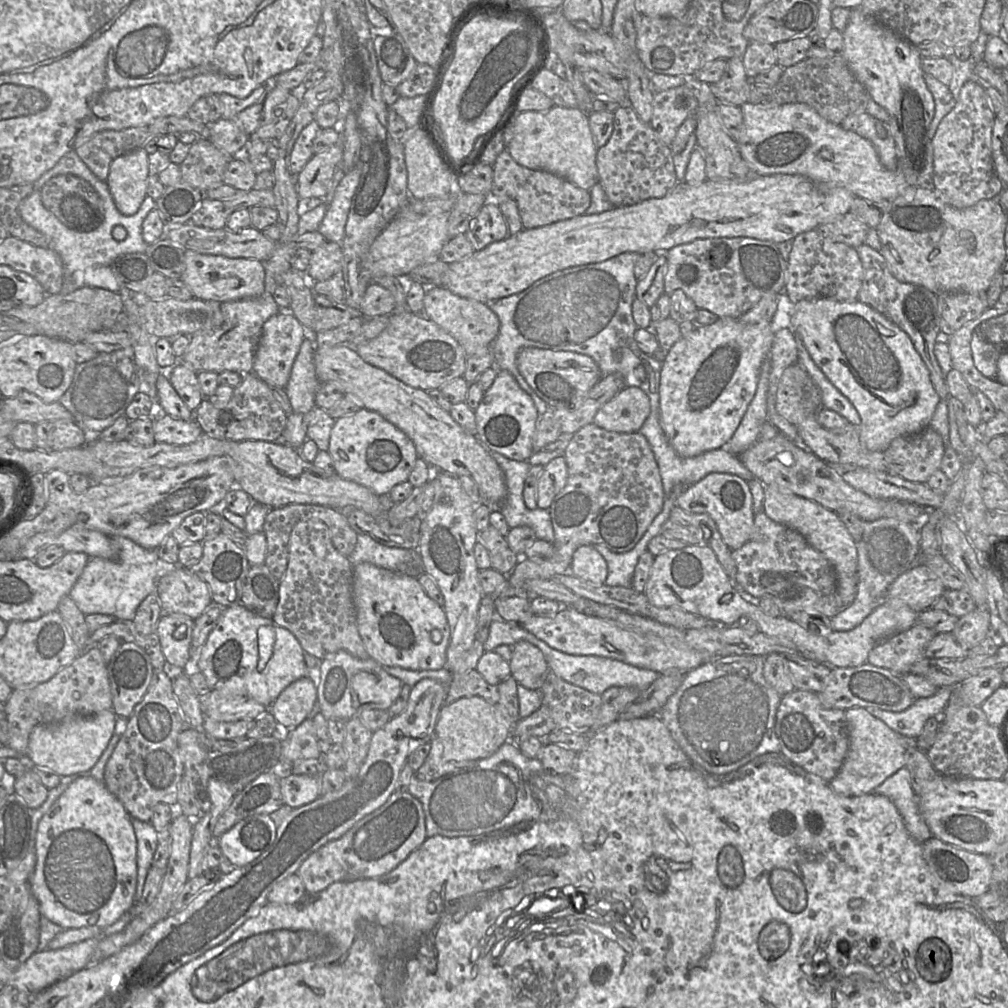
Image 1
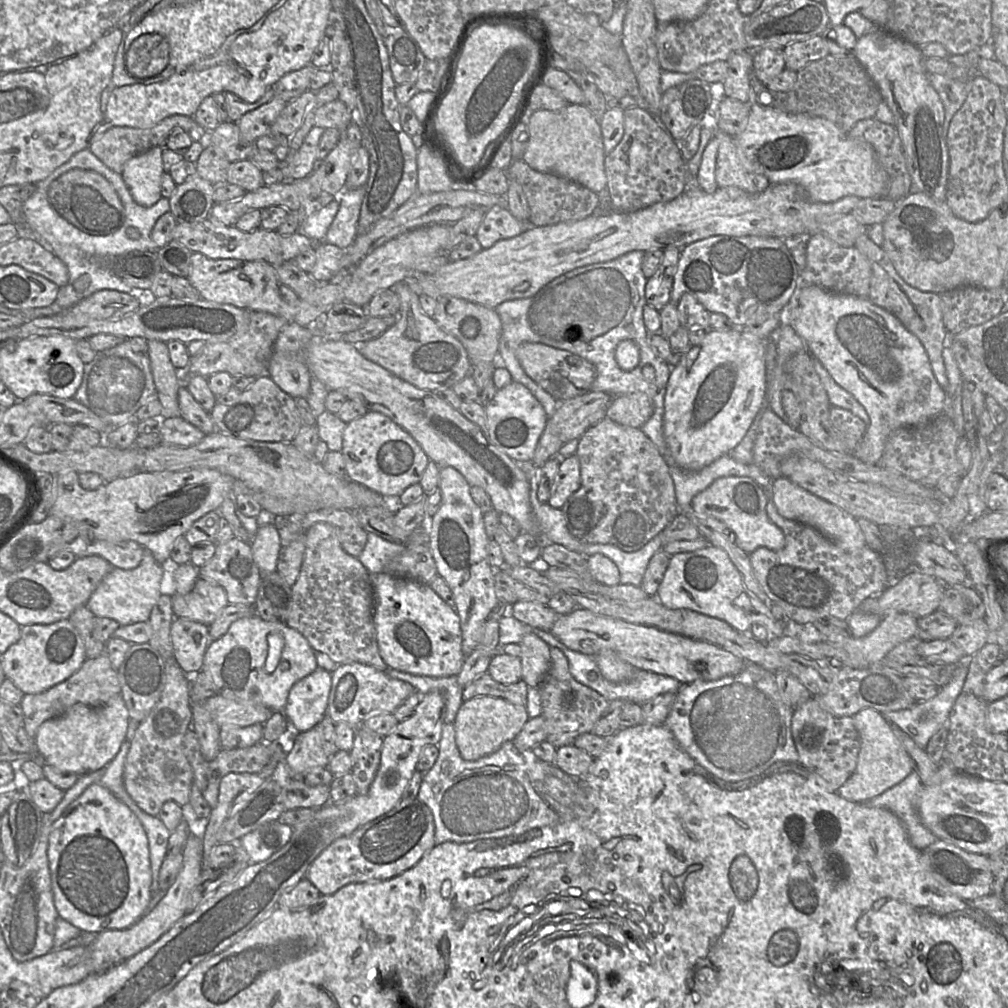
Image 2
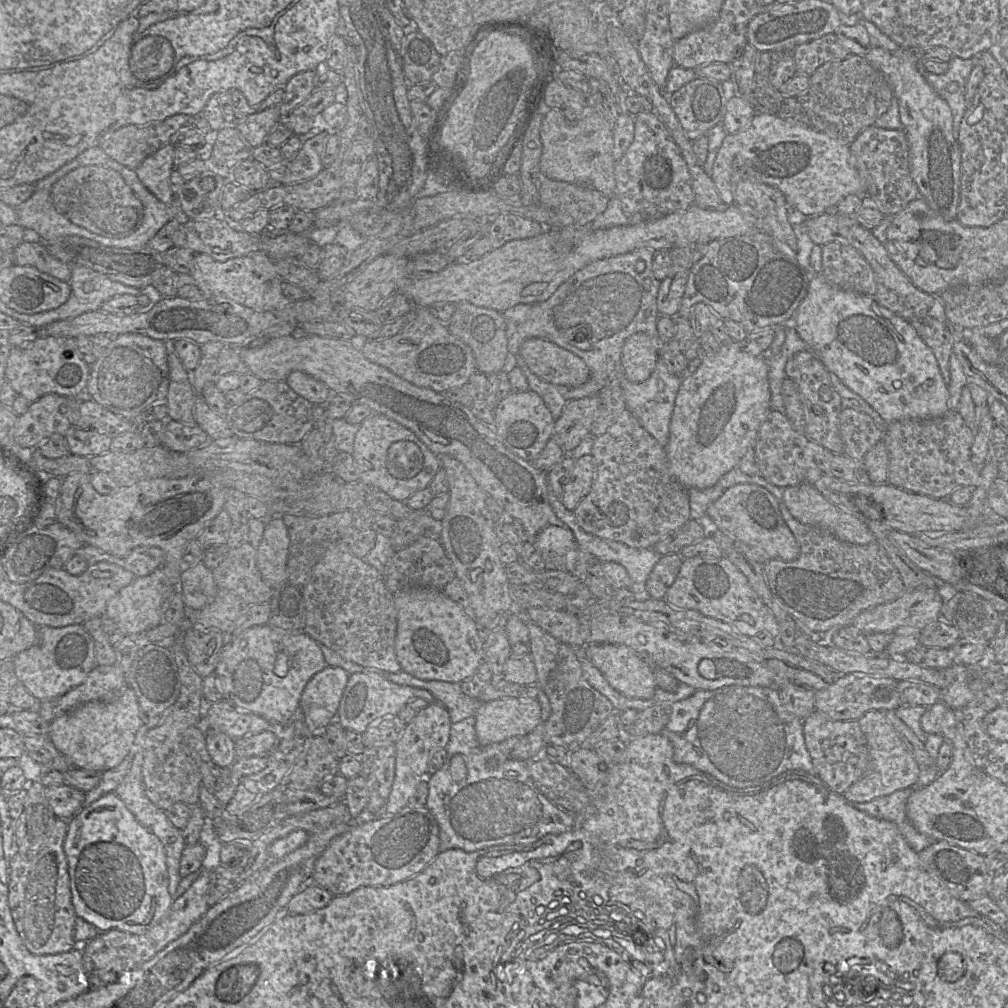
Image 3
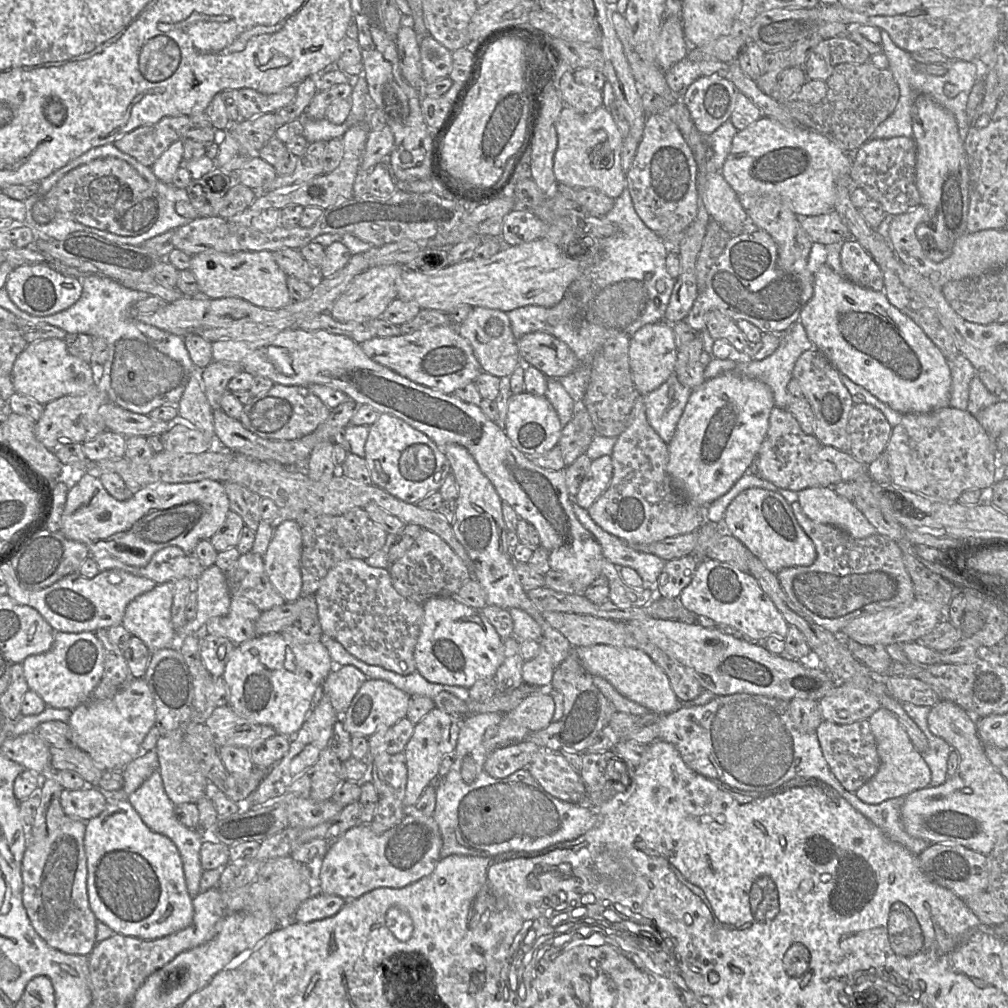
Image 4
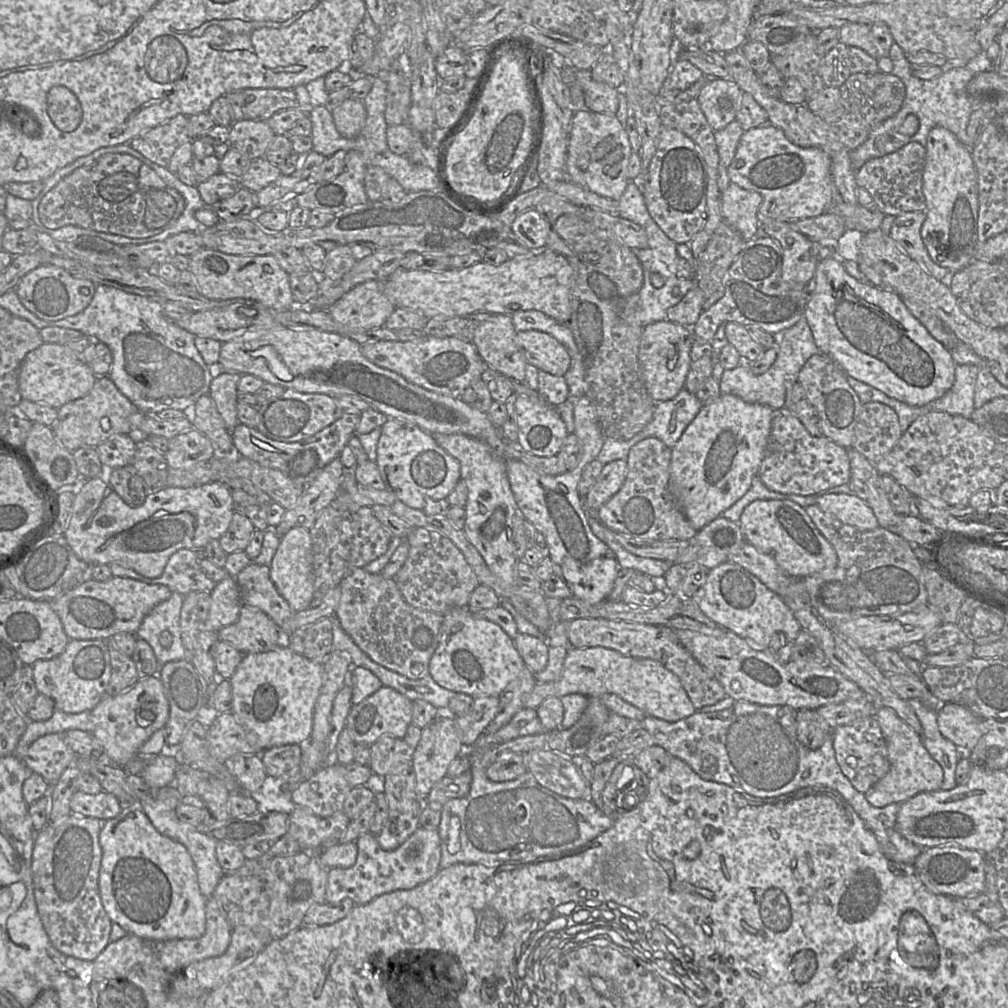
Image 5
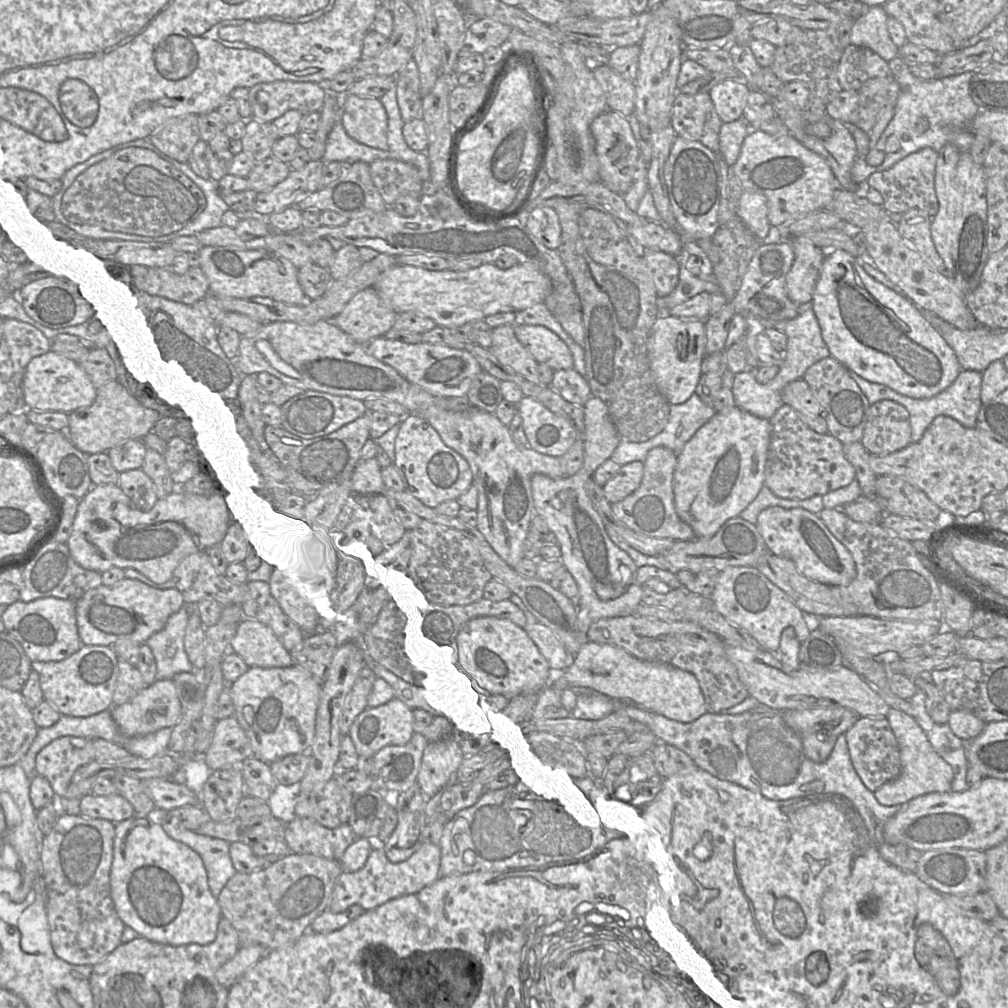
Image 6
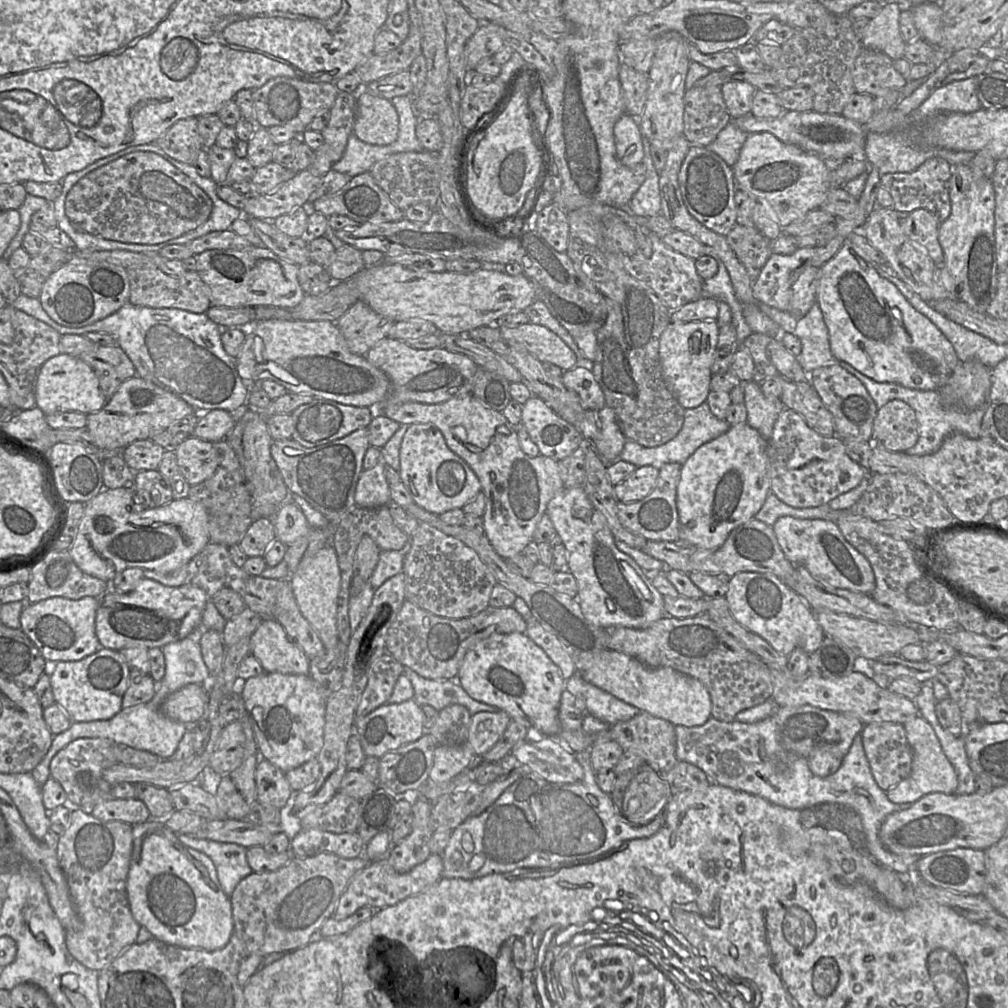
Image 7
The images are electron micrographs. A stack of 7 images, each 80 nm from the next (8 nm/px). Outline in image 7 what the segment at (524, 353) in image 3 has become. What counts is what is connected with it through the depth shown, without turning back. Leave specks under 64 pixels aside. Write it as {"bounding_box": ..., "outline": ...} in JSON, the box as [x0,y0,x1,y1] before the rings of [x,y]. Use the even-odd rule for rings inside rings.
{"bounding_box":[498,323,577,371],"outline":[[[533,323],[498,328],[508,344],[520,344],[542,363],[552,363],[563,371],[576,367],[577,357],[569,346],[545,326]]]}

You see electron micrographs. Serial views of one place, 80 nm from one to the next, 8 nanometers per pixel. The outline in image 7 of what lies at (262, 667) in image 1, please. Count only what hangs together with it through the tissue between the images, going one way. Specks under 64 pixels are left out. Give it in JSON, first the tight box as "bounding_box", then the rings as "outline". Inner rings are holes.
{"bounding_box":[238,672,326,773],"outline":[[[264,672],[245,679],[238,689],[261,758],[280,768],[284,773],[316,759],[324,742],[326,697],[309,675]]]}

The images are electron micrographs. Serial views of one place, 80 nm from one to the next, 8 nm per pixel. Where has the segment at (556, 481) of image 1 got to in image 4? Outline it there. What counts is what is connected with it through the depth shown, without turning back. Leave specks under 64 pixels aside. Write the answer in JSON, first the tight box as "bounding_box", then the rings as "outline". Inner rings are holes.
{"bounding_box":[574,455,613,509],"outline":[[[610,455],[592,460],[590,469],[580,484],[574,502],[588,509],[608,488],[613,474]]]}

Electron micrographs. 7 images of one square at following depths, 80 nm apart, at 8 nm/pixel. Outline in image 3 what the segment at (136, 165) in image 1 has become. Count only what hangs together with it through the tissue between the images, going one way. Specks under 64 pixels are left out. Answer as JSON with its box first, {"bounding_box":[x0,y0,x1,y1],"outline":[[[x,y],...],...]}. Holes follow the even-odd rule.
{"bounding_box":[135,144,185,218],"outline":[[[168,144],[154,154],[147,157],[135,169],[140,182],[151,192],[159,201],[172,205],[173,215],[185,218],[178,209],[177,195],[172,196],[170,188],[170,175],[174,169],[173,157],[175,147]]]}

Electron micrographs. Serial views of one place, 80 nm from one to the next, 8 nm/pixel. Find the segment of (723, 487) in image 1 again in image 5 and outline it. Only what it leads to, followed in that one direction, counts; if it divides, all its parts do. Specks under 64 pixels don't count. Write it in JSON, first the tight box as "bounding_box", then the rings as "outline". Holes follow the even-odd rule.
{"bounding_box":[738,500,837,578],"outline":[[[755,500],[745,507],[738,524],[746,542],[772,556],[793,578],[804,578],[837,565],[833,546],[816,528],[805,508],[790,500]]]}

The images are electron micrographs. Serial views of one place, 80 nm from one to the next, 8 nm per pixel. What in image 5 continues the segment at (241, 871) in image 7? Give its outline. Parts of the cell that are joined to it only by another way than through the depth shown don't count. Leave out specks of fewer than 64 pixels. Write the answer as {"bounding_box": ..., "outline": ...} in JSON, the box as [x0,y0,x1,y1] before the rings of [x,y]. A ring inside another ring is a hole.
{"bounding_box":[139,785,225,898],"outline":[[[167,785],[159,788],[156,794],[150,798],[140,798],[139,804],[153,826],[161,834],[181,843],[187,848],[195,865],[200,891],[206,898],[210,898],[225,874],[216,857],[218,840],[202,829],[197,829],[177,817],[176,807],[181,803],[181,800],[182,796],[177,789],[173,785]]]}

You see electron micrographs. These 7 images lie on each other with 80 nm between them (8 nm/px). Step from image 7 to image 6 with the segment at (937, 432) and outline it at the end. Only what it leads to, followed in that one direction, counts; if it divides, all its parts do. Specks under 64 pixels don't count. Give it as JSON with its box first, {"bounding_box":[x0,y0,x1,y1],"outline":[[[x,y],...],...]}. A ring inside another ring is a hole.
{"bounding_box":[849,369,982,443],"outline":[[[962,369],[956,380],[949,387],[935,396],[922,399],[908,397],[883,384],[869,382],[851,370],[849,370],[849,374],[867,397],[870,404],[881,400],[892,400],[907,409],[911,426],[911,443],[919,441],[932,421],[940,415],[951,417],[967,428],[976,427],[977,414],[982,406],[980,399],[981,372]]]}

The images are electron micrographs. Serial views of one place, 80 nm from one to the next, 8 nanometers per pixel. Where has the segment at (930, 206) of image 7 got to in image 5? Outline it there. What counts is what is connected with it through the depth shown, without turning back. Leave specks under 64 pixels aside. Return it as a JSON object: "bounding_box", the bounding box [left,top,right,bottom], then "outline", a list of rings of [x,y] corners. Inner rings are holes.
{"bounding_box":[855,141,926,217],"outline":[[[911,141],[895,152],[868,160],[855,171],[856,184],[872,196],[884,215],[896,217],[906,212],[926,212],[926,202],[922,191],[925,156],[925,146]]]}

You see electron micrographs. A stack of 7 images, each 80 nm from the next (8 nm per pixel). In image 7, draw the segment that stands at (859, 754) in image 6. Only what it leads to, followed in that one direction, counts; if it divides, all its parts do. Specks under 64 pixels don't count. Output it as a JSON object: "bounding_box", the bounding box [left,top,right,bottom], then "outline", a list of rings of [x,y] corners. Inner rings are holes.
{"bounding_box":[860,722,913,791],"outline":[[[893,722],[866,724],[860,736],[871,773],[881,789],[888,791],[910,775],[913,750],[907,740],[906,731],[902,724]]]}

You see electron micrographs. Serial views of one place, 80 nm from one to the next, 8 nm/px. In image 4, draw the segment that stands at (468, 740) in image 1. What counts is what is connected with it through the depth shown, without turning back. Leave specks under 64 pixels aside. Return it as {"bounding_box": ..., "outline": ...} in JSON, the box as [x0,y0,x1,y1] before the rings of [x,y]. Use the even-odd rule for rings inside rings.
{"bounding_box":[504,693,555,732],"outline":[[[532,693],[504,715],[530,732],[537,732],[553,722],[554,712],[555,702],[550,694]]]}

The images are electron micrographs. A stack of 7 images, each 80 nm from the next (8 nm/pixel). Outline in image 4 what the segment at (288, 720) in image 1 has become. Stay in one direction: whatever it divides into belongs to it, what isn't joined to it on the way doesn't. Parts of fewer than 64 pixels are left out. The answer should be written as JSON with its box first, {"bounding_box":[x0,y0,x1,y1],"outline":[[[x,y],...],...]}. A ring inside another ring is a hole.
{"bounding_box":[321,666,368,715],"outline":[[[354,666],[334,667],[322,683],[321,690],[338,715],[343,715],[361,685],[368,679]]]}

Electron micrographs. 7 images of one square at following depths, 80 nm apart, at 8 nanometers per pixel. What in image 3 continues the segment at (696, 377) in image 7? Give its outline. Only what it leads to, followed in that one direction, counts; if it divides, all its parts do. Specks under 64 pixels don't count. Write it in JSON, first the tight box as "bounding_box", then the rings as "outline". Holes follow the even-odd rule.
{"bounding_box":[621,332,660,382],"outline":[[[638,332],[630,336],[621,353],[621,364],[632,382],[643,382],[652,374],[660,357],[660,347],[648,334]]]}

